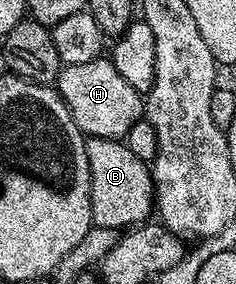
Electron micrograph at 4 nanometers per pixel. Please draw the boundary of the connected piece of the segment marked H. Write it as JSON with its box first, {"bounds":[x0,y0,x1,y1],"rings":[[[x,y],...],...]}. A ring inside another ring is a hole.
{"bounds":[56,58,144,140],"rings":[[[99,58],[92,62],[79,62],[76,66],[65,65],[58,75],[56,87],[62,95],[62,101],[68,106],[76,126],[87,137],[99,136],[105,140],[122,140],[136,122],[144,116],[144,96],[132,86],[128,86],[126,79],[116,70],[113,59]]]}

